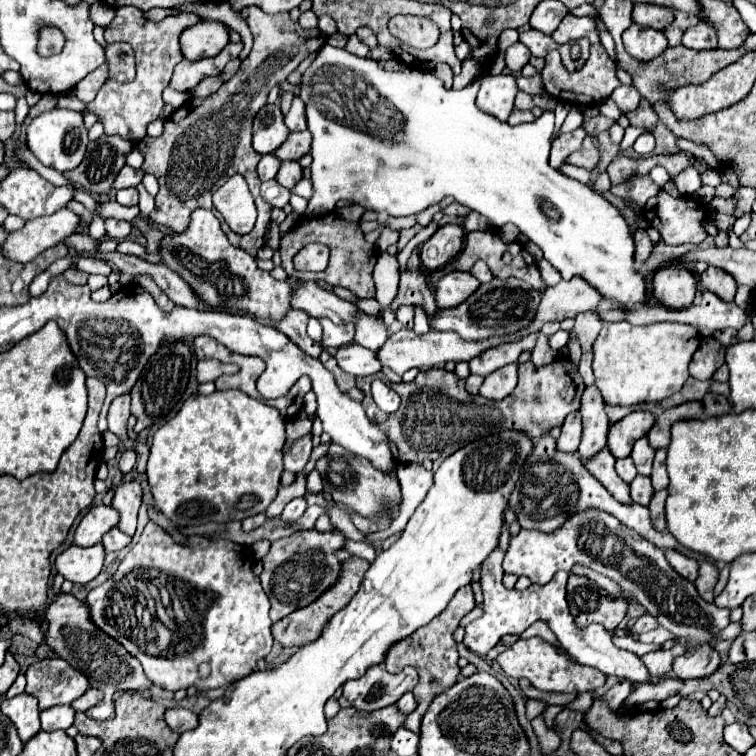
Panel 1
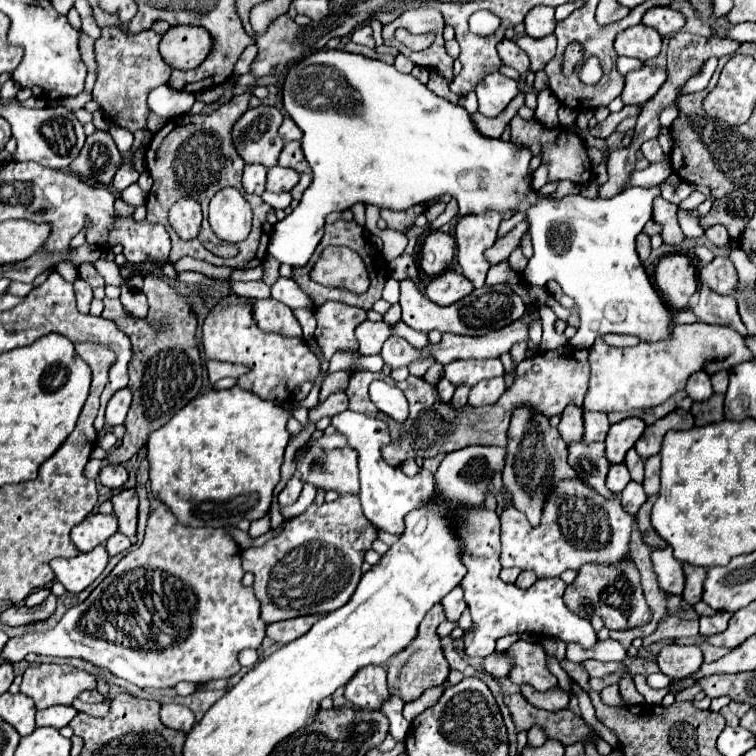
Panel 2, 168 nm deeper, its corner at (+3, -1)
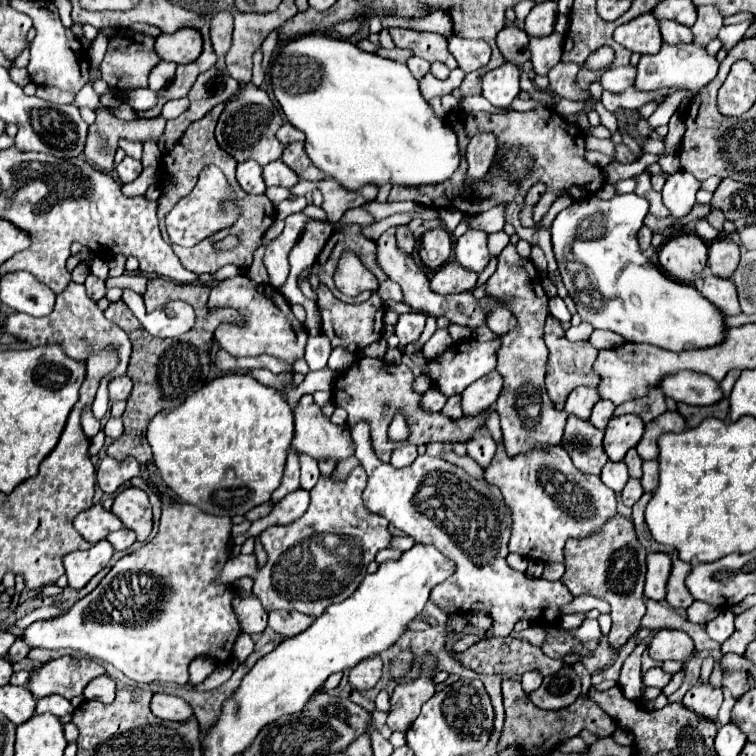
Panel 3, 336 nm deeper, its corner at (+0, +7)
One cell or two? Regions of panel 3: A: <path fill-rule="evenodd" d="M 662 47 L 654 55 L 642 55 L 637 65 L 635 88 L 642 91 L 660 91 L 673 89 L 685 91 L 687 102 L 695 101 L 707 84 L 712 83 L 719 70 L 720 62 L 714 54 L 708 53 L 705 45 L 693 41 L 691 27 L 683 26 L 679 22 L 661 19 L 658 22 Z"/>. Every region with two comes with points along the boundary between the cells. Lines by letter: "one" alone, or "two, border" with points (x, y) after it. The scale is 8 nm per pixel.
A: two, border (692, 41), (677, 43), (663, 42)

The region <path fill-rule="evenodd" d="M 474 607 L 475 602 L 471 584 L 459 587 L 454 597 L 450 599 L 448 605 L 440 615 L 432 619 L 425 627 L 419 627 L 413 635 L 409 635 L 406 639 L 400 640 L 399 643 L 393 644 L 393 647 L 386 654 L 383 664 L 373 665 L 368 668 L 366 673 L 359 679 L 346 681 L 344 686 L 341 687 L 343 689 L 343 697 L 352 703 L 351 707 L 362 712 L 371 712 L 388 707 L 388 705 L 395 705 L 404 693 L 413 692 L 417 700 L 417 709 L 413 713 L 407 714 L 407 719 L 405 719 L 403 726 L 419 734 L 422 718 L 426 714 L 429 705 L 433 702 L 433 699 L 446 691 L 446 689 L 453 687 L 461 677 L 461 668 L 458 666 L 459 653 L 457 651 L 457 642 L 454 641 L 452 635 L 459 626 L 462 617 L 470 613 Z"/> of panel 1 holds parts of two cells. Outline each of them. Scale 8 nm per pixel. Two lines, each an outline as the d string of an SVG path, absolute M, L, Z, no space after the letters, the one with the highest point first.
M471 584L459 587L440 615L432 619L425 627L419 627L413 635L409 635L406 639L400 640L399 643L393 644L393 647L386 654L386 659L383 662L386 671L394 674L400 673L407 666L417 669L419 681L413 690L413 695L417 700L417 709L413 713L407 714L407 719L403 723L403 726L411 729L414 733L419 734L422 718L433 699L446 689L453 687L461 677L461 668L458 666L457 642L454 641L452 635L459 626L462 617L470 613L474 607L475 602Z
M383 664L373 665L359 679L346 681L343 697L362 712L377 711L395 705L406 692L413 692L419 681L415 667L407 666L400 673L384 669Z

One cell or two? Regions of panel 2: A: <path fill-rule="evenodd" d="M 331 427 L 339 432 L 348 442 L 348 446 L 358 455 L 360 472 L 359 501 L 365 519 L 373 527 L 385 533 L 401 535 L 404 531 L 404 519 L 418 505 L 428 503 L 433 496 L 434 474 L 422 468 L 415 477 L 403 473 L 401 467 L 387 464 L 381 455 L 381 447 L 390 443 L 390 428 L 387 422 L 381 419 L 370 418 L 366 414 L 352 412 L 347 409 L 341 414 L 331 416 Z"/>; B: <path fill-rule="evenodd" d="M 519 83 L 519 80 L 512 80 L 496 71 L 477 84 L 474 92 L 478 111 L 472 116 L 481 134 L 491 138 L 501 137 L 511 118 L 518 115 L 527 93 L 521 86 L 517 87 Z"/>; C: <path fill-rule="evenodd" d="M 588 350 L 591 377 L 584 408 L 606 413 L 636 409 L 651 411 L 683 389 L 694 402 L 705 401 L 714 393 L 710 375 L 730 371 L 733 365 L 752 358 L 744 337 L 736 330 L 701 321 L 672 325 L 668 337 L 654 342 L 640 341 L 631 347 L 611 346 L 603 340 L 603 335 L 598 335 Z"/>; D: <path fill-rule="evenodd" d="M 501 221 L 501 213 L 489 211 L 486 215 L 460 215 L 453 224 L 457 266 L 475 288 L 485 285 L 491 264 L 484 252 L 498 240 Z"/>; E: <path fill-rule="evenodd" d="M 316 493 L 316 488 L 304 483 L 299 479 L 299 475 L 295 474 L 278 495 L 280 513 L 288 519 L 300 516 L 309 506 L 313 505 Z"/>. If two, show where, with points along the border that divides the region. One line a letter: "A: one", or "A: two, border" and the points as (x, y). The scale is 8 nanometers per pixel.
A: one
B: two, border (521, 88), (498, 116), (494, 118), (483, 116), (477, 111)
C: two, border (709, 375), (702, 369), (695, 371), (686, 380), (684, 388)
D: one
E: two, border (303, 482), (298, 498), (290, 506), (280, 507)

